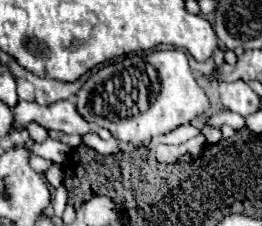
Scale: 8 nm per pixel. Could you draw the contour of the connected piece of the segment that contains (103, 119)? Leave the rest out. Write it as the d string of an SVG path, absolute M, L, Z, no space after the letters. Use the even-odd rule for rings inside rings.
M158 50L144 58L134 54L100 66L80 88L76 106L88 122L110 130L118 140L128 144L148 144L150 138L168 134L202 116L210 108L210 100L192 76L184 52ZM150 66L156 70L156 76L150 76Z

